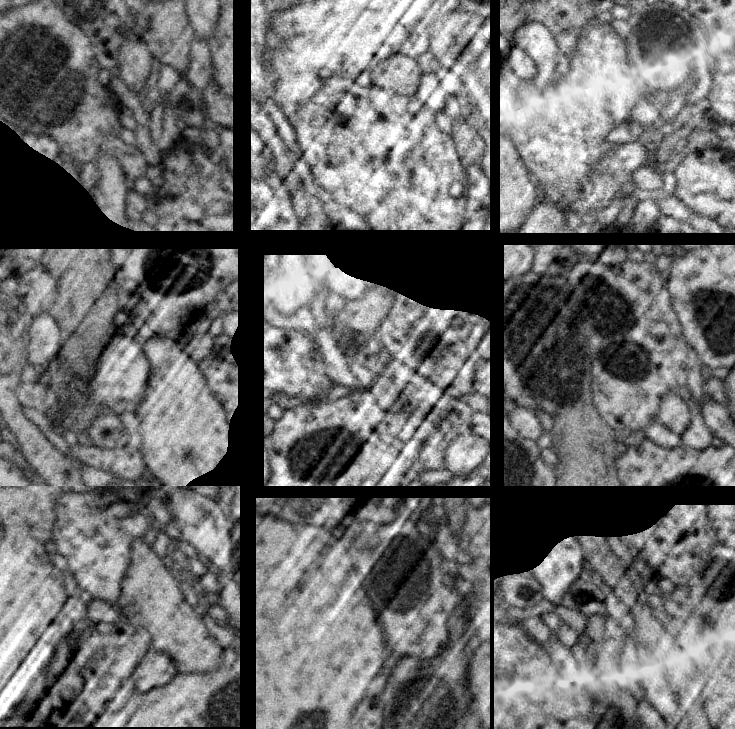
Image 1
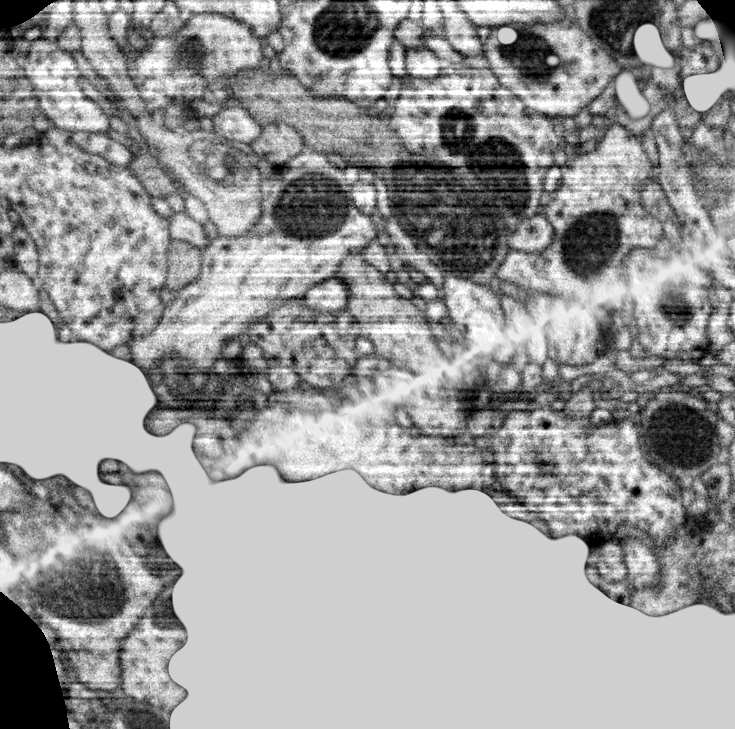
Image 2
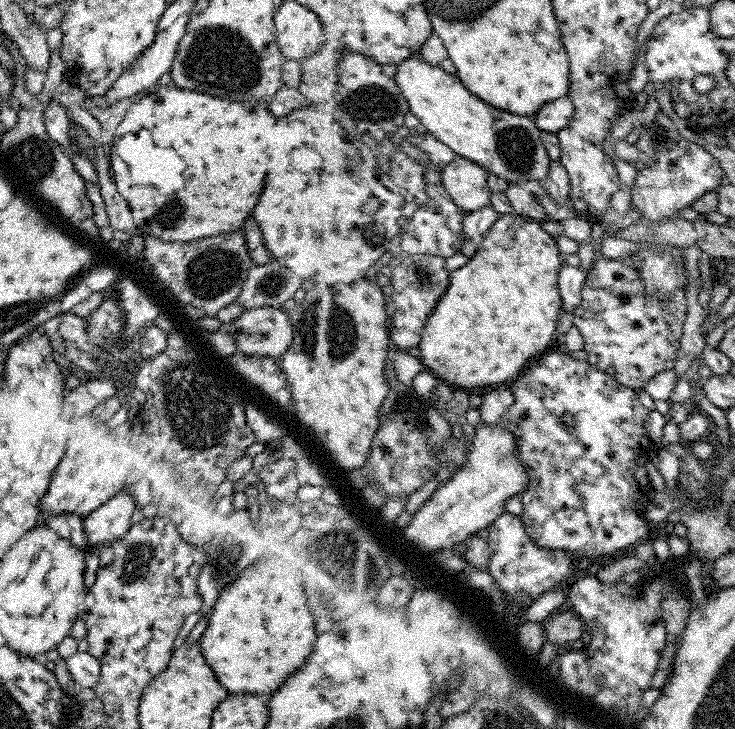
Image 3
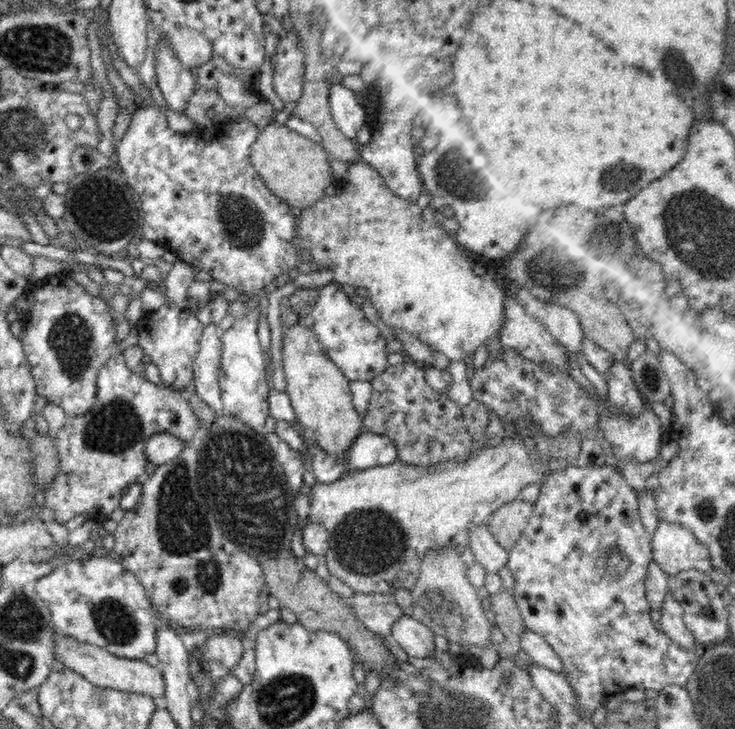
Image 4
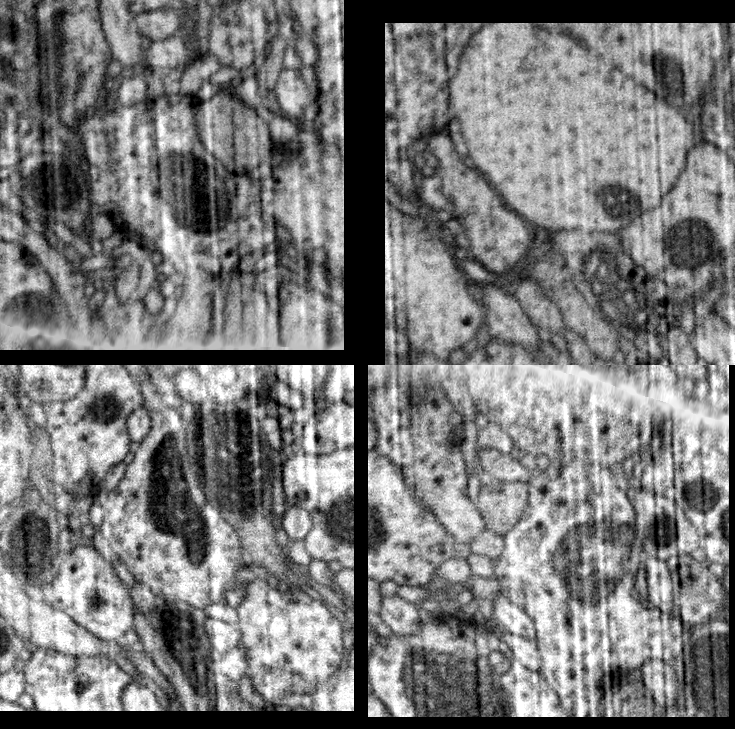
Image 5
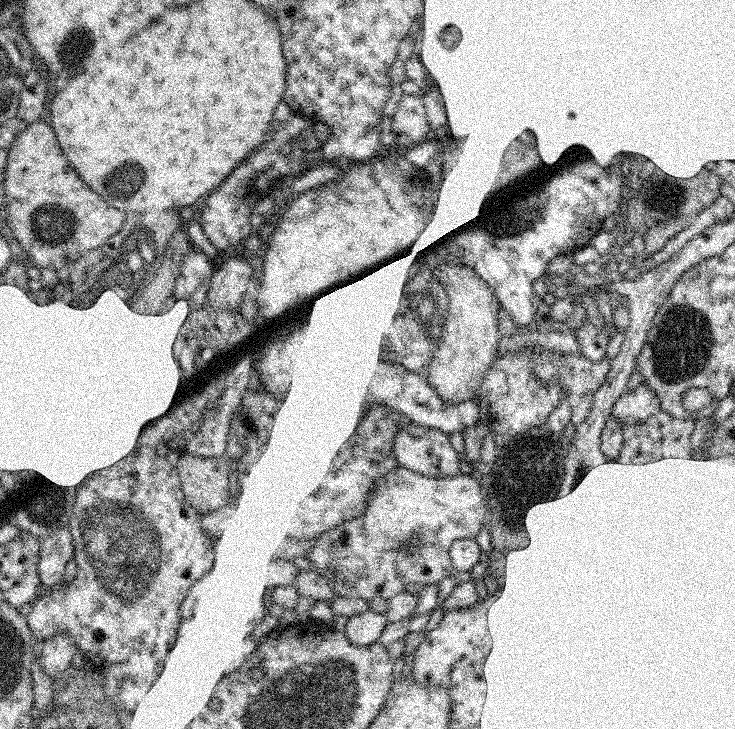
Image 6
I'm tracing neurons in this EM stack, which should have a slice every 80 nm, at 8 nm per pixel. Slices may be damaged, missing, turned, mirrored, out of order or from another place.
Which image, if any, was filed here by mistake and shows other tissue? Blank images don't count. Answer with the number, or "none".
3

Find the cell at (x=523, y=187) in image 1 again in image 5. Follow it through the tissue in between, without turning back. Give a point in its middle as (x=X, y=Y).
(x=235, y=134)

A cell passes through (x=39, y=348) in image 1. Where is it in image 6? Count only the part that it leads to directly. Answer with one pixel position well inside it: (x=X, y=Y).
(x=364, y=630)

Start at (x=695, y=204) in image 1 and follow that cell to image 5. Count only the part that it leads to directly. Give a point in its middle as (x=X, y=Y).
(x=129, y=323)

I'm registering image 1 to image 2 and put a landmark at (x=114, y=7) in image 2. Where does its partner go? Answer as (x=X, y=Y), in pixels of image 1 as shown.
(x=113, y=485)

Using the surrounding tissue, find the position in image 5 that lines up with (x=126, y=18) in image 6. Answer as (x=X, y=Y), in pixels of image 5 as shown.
(x=608, y=38)

